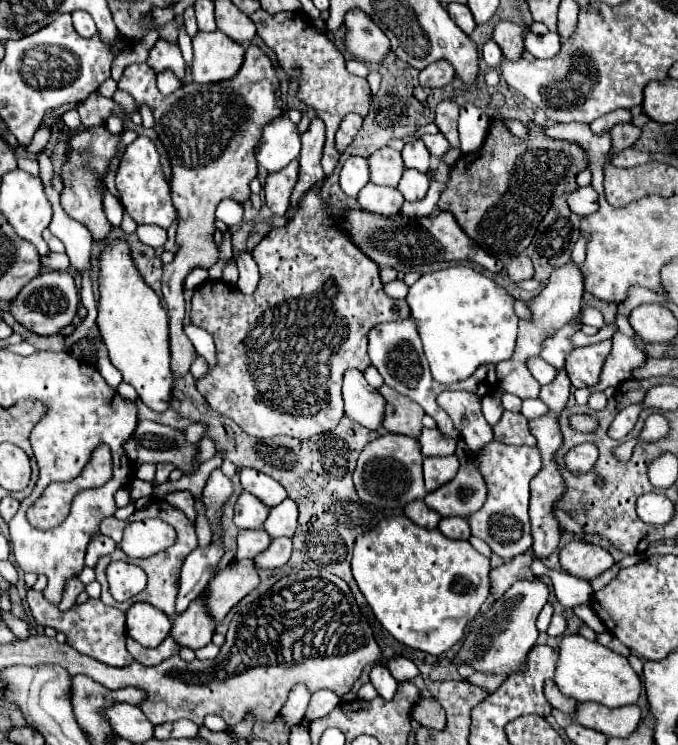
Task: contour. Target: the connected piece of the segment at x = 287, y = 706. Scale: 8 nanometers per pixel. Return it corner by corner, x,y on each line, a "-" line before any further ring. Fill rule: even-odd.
295,686
293,690
291,690
291,694
289,694
289,698
287,698
287,702
283,704
283,708
281,708
281,720
289,726
289,728
293,728
293,726
297,726
301,720
303,720
303,714
305,714
305,708
307,708
307,704
309,704
309,698
311,698
311,694
309,694
309,690
305,688
305,686

